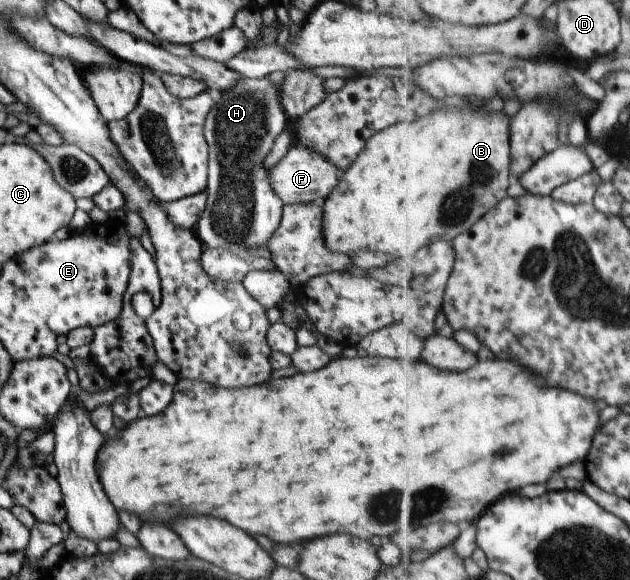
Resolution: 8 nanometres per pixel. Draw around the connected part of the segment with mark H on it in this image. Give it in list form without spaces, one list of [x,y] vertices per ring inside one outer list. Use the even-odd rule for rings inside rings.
[[[266,78],[240,79],[232,89],[214,94],[213,99],[214,107],[204,124],[209,145],[208,197],[194,232],[204,249],[217,245],[247,258],[248,249],[268,245],[280,227],[284,205],[270,187],[264,159],[288,119],[280,105],[279,90]]]

